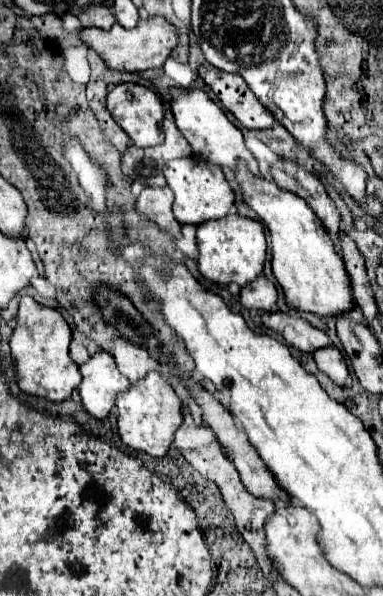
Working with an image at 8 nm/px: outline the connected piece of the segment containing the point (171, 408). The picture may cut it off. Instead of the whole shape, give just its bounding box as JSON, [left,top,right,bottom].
[117,370,183,458]

